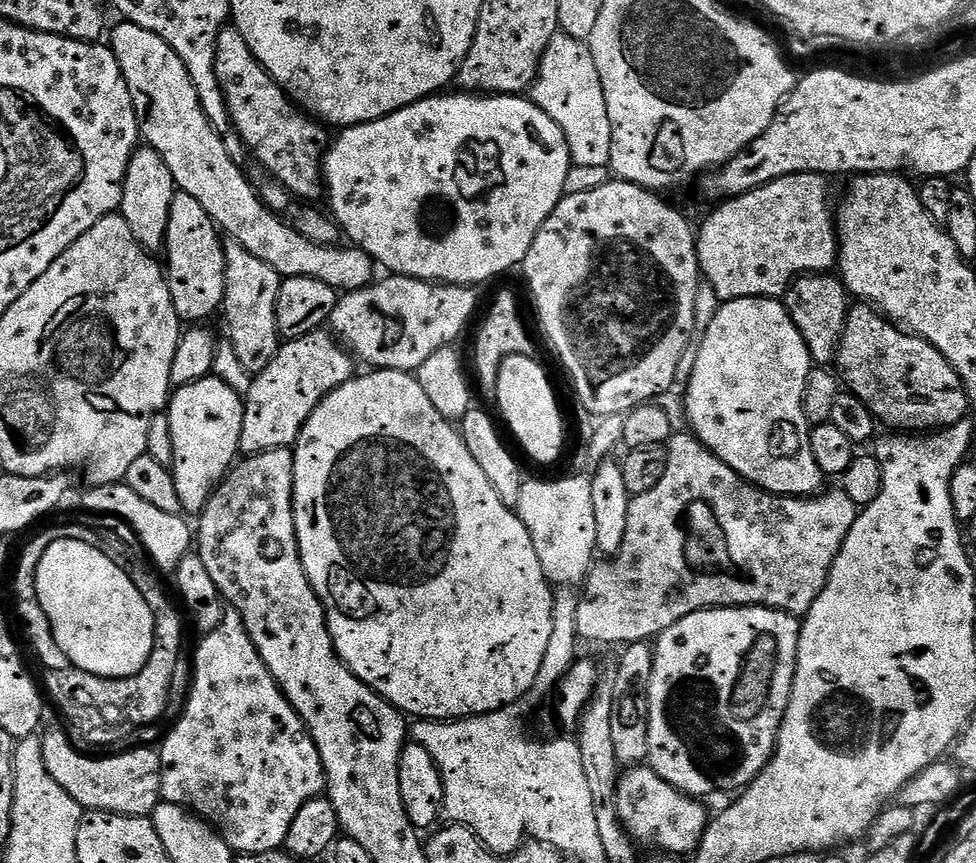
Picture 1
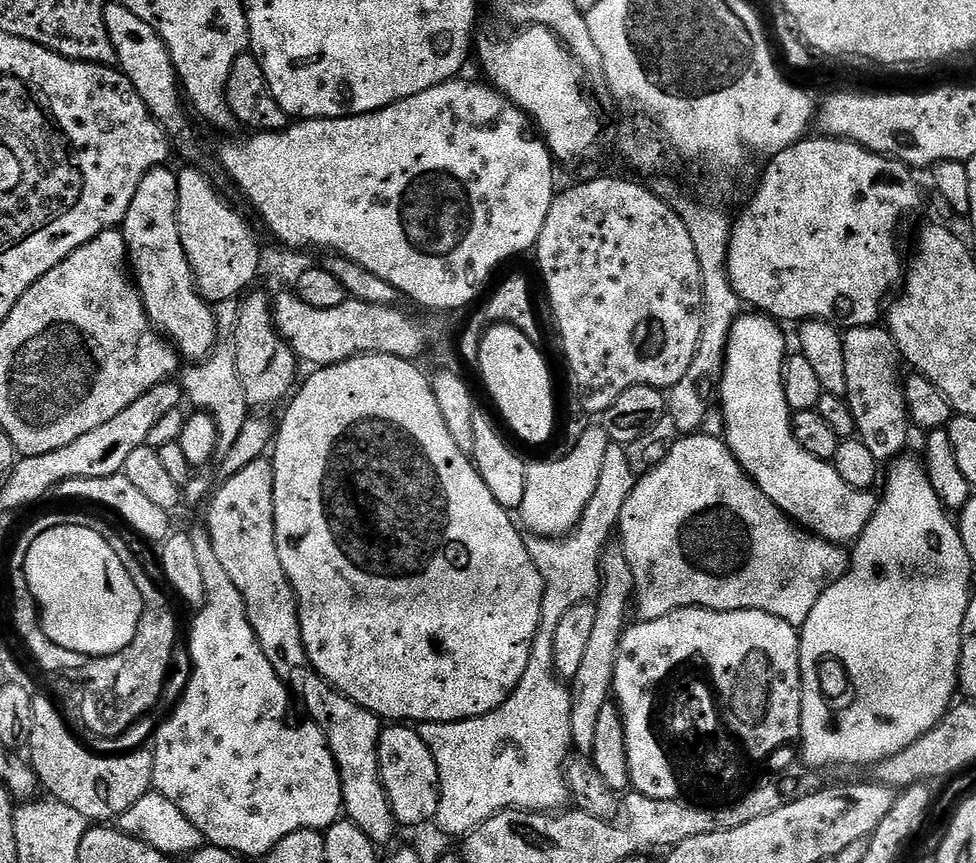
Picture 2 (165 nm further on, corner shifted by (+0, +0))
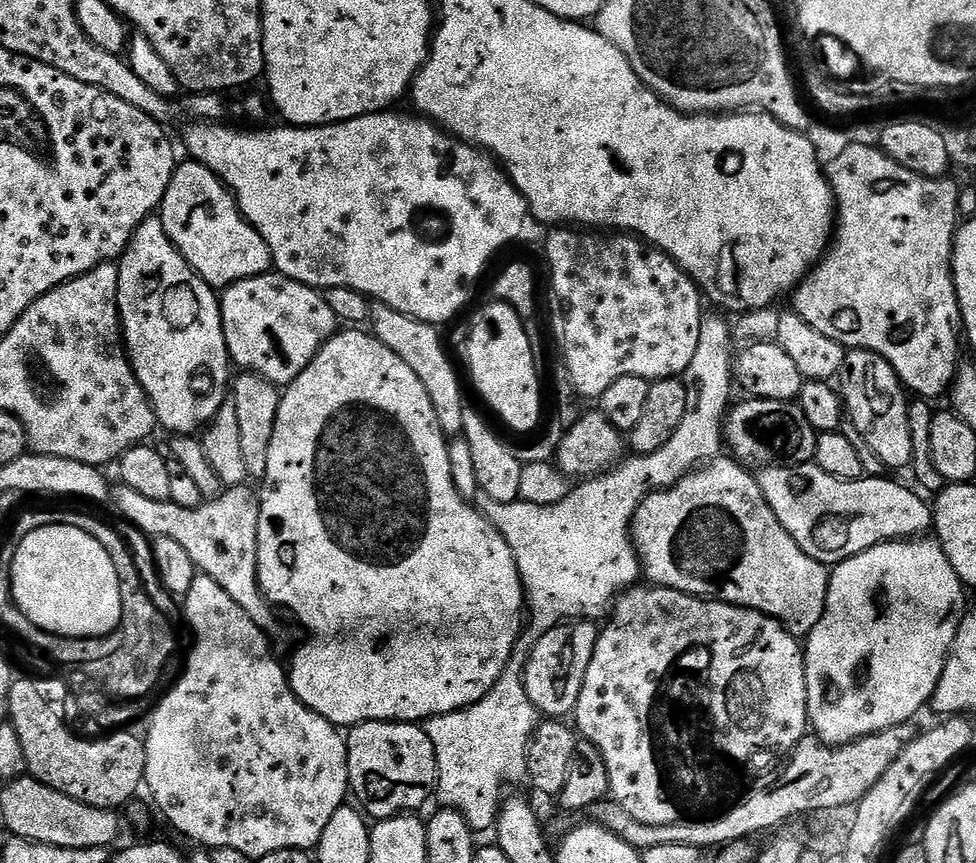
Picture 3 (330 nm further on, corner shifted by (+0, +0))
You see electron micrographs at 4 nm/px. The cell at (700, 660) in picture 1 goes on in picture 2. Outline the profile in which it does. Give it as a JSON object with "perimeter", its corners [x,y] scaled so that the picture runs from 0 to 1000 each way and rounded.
{"perimeter":[[[726,705],[691,707],[678,716],[656,718],[639,729],[639,738],[633,749],[633,767],[629,772],[627,800],[630,815],[639,833],[647,912],[653,918],[675,927],[700,927],[716,929],[721,934],[745,934],[757,927],[764,915],[772,912],[776,903],[775,889],[790,871],[797,870],[802,862],[807,862],[810,857],[813,861],[820,856],[820,833],[822,832],[820,739],[817,729],[810,723],[777,707],[760,707],[759,709],[733,709]]]}

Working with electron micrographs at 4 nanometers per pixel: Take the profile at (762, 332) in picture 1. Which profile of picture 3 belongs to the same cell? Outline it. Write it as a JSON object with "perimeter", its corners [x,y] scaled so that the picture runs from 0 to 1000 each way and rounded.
{"perimeter":[[[831,537],[819,540],[783,540],[778,543],[777,555],[781,572],[785,582],[789,582],[789,591],[793,591],[797,605],[805,610],[809,623],[814,623],[814,628],[818,628],[818,633],[822,633],[822,637],[839,654],[856,656],[907,628],[926,628],[931,623],[946,622],[943,620],[950,612],[952,615],[956,611],[956,585],[952,581],[950,584],[942,569],[933,570],[928,562],[906,552],[860,556]]]}

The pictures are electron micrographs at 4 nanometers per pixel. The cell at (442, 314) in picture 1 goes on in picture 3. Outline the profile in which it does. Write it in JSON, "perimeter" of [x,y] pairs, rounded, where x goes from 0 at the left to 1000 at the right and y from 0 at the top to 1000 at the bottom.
{"perimeter":[[[282,313],[228,335],[225,363],[235,418],[246,429],[258,431],[284,447],[299,445],[346,384],[344,365],[338,359],[331,337],[301,327]]]}

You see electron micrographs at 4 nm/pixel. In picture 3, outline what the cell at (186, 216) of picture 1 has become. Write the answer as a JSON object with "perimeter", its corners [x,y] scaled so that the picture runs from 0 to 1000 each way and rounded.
{"perimeter":[[[196,183],[190,187],[190,190],[189,187],[181,189],[180,200],[177,202],[174,216],[162,242],[162,251],[169,262],[174,280],[216,334],[228,336],[246,324],[269,320],[280,309],[279,295],[273,280],[264,271],[264,267],[260,267],[260,262],[254,258],[254,254],[246,246],[241,227],[211,192]]]}

